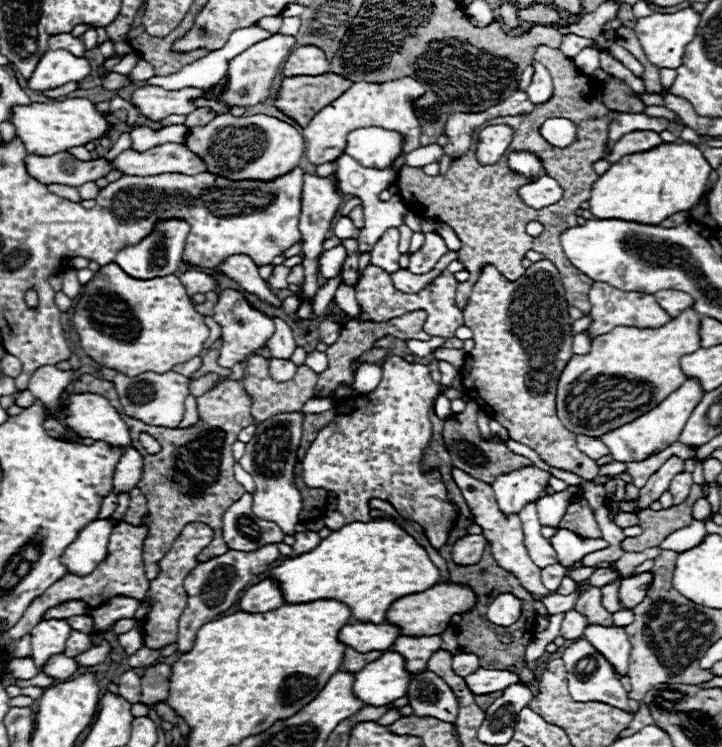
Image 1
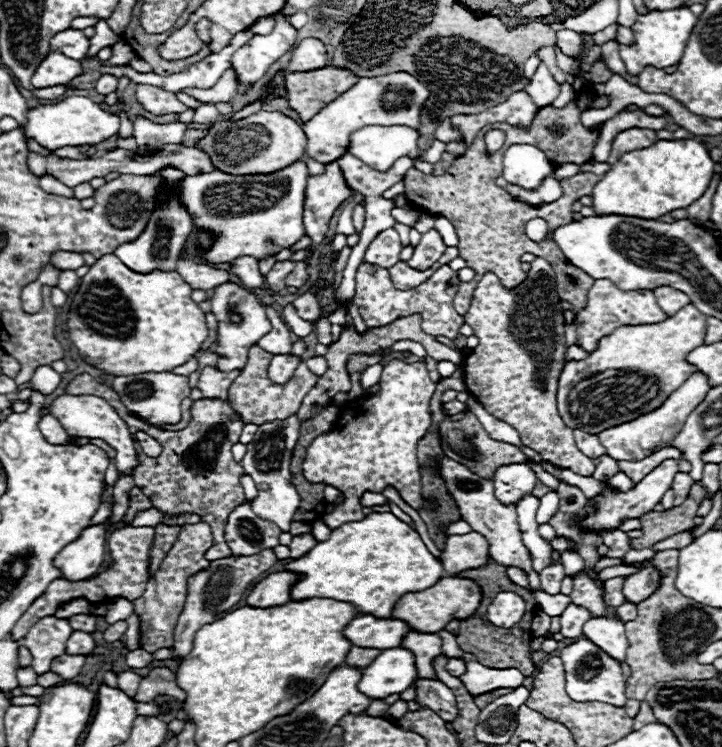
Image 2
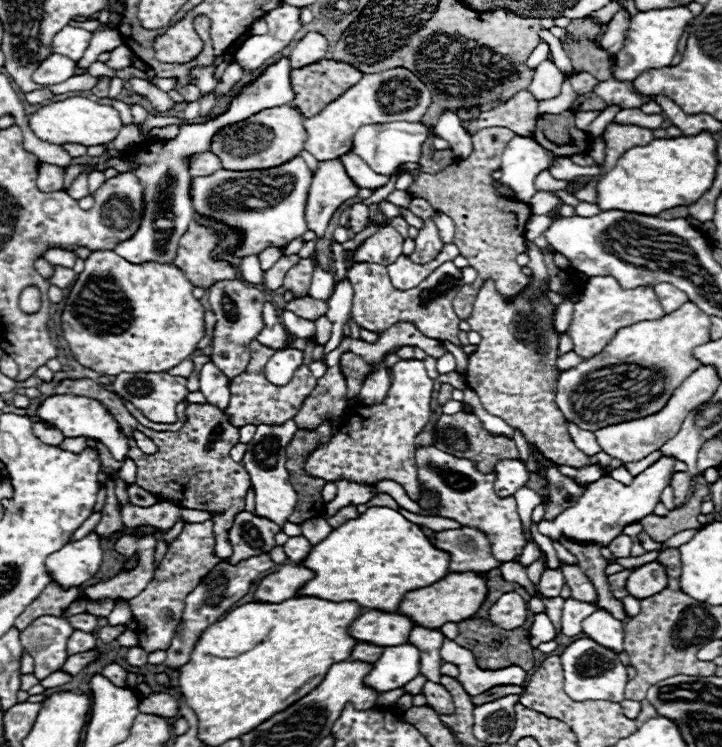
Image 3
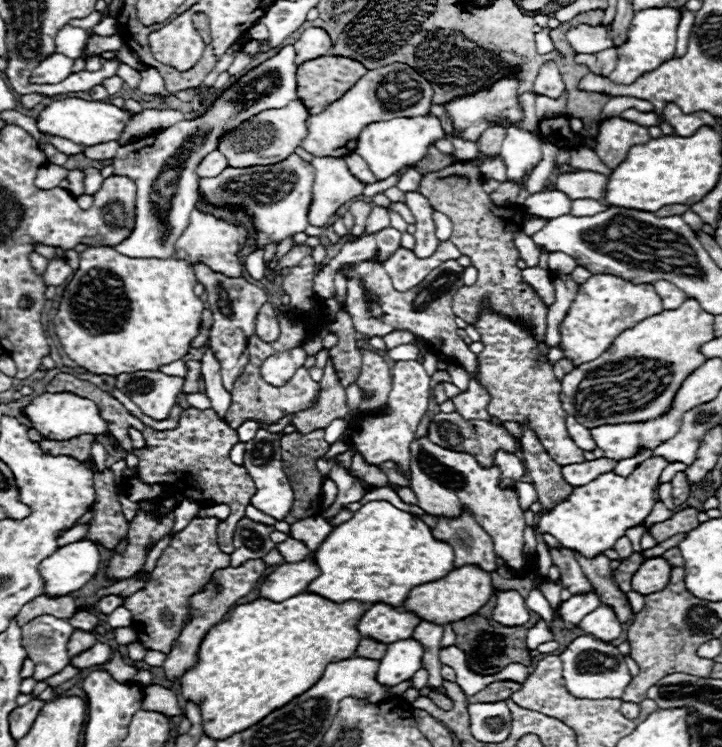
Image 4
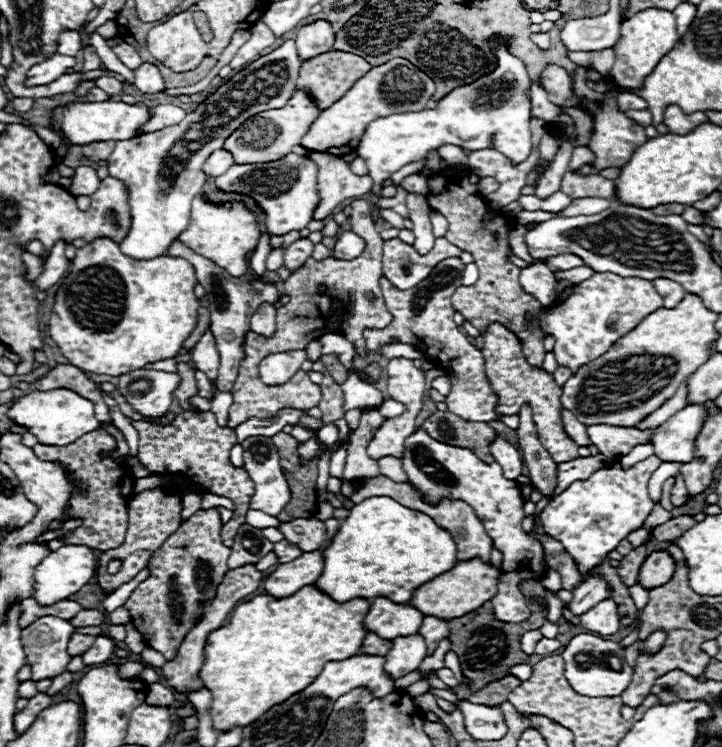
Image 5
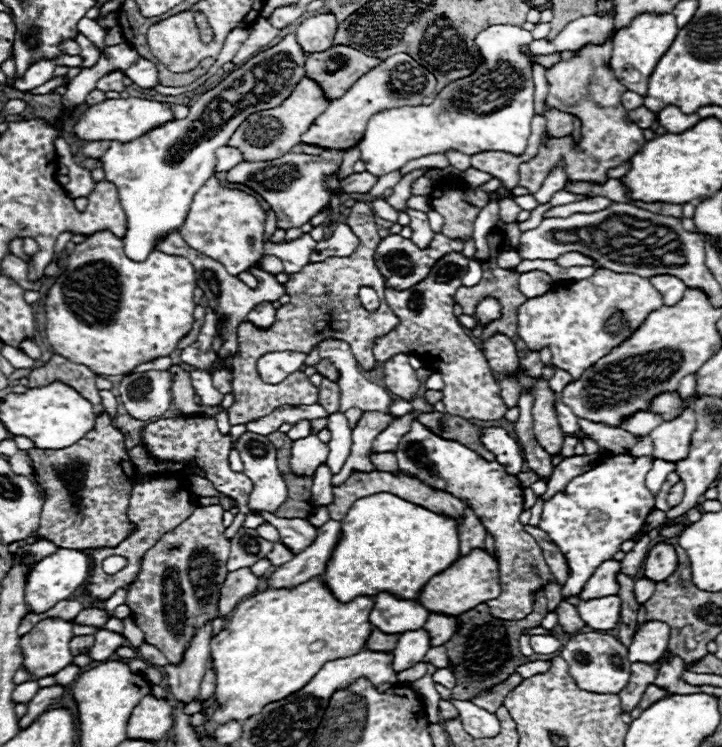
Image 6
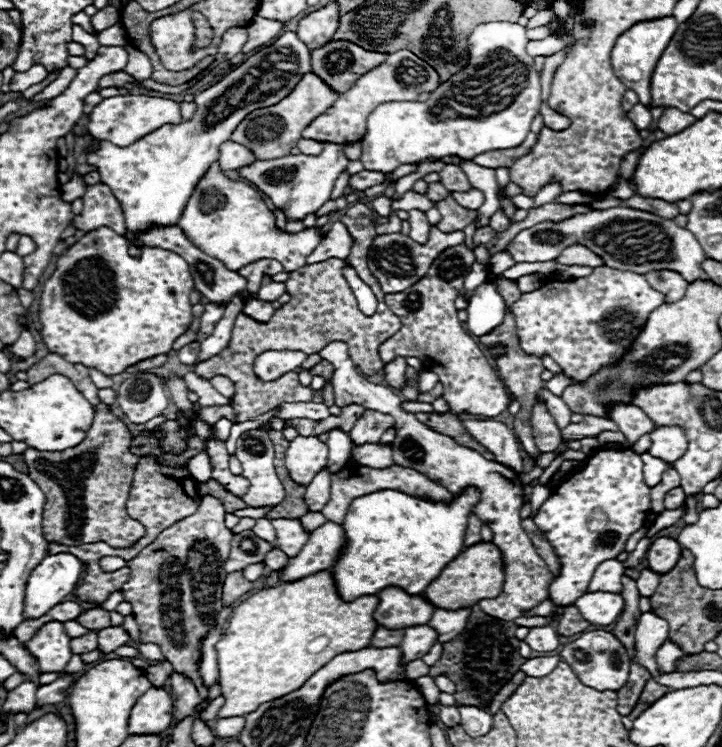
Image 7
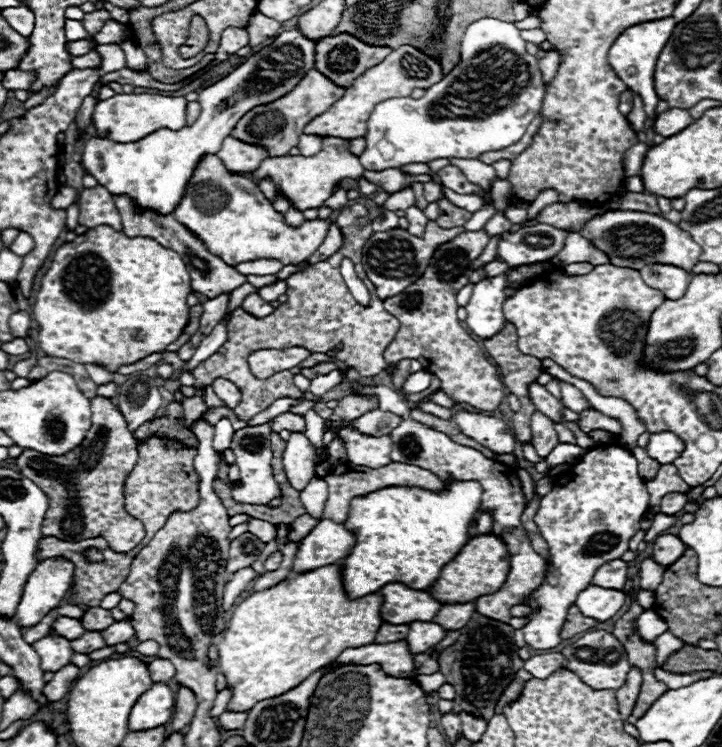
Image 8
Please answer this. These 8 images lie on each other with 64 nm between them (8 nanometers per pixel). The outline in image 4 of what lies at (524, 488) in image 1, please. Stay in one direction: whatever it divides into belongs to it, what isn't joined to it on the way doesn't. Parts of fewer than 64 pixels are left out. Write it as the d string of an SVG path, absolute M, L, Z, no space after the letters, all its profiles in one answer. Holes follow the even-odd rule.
M496 450L494 452L494 464L502 472L502 484L504 486L516 486L516 482L520 482L524 476L524 464L516 454Z

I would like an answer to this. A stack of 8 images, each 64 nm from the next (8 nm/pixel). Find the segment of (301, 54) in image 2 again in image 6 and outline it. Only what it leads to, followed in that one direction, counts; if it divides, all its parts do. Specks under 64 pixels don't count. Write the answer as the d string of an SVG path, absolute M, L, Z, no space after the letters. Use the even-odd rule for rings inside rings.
M316 14L304 20L296 30L296 40L304 48L304 52L322 52L332 46L338 22L334 14Z

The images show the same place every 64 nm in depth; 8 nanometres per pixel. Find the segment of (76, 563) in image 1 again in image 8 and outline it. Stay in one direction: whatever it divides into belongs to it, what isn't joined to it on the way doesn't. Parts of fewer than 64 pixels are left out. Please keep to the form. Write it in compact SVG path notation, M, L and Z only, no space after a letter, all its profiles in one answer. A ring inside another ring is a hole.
M50 558L36 566L24 584L16 622L20 626L36 626L50 610L58 608L60 600L72 586L74 564L64 558Z

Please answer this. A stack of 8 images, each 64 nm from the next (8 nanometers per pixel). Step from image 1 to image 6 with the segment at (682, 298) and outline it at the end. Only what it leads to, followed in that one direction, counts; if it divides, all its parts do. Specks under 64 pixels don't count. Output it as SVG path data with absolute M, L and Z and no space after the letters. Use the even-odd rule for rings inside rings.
M658 274L658 276L652 276L648 280L664 296L664 304L666 306L672 306L672 304L680 302L684 292L686 292L686 284L680 278L670 276L670 274Z

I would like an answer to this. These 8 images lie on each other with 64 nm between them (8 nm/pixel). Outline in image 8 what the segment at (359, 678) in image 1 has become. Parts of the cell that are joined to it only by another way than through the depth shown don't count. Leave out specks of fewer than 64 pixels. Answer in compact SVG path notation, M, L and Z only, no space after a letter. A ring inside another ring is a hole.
M416 620L410 624L406 640L410 644L410 650L414 654L420 654L420 652L436 646L440 640L444 640L444 636L446 636L446 630L440 624Z

